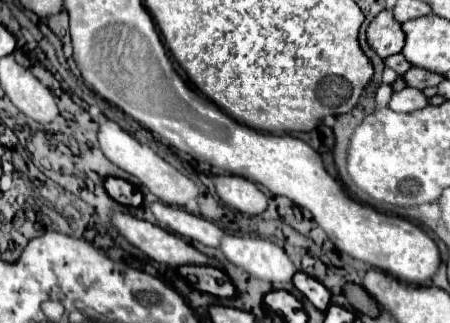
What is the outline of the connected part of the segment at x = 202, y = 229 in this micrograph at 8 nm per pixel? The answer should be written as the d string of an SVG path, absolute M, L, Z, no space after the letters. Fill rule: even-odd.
M154 202L150 210L164 228L168 228L170 232L178 236L184 236L184 238L190 238L190 240L196 240L214 248L220 244L220 238L224 232L202 216L194 216L178 206L168 206L164 202Z

